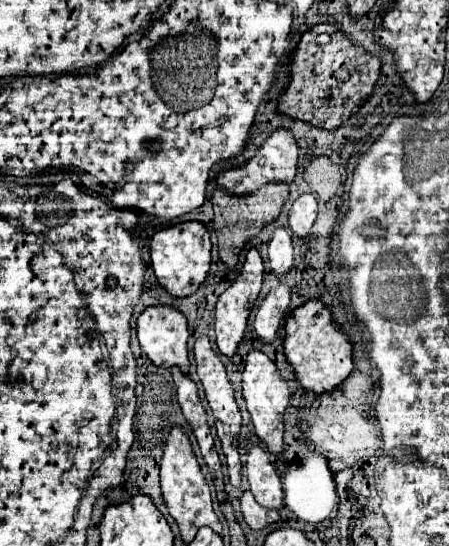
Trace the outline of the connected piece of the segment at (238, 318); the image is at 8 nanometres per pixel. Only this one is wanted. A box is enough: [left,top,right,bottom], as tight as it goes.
[216,248,264,358]

